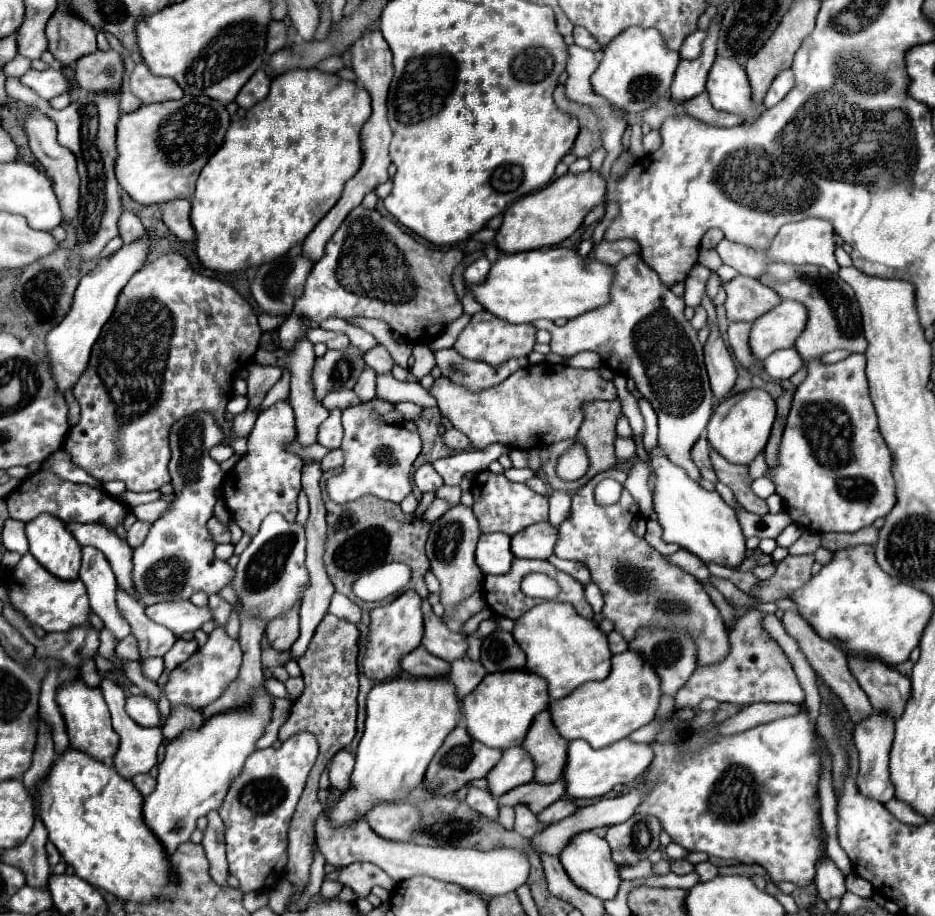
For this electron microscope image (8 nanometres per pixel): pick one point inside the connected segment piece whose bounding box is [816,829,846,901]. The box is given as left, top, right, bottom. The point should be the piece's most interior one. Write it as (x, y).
(830, 882)

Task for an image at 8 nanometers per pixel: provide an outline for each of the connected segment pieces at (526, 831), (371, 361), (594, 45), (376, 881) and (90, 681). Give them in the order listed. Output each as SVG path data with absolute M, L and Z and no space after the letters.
M516 805L516 823L514 823L514 831L520 833L526 839L532 839L532 835L536 835L536 831L540 831L544 825L536 823L536 815L532 815L532 811L528 811L528 807L524 805Z
M378 343L376 347L372 347L370 351L364 353L364 361L366 361L366 365L370 365L376 373L392 371L392 365L394 365L388 349L386 349L384 345L380 345L380 343Z
M574 27L574 41L576 41L576 45L580 45L580 47L584 47L584 49L590 49L590 51L594 51L594 53L602 51L600 43L598 43L584 27Z
M352 863L342 869L338 881L346 887L350 887L358 897L366 897L374 885L380 885L388 891L396 887L396 881L390 879L380 867L372 863Z
M85 659L80 668L80 677L89 687L98 687L101 681L101 674L98 671L93 659Z

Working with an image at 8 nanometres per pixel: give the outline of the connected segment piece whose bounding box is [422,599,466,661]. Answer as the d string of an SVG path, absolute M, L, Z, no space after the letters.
M428 599L422 601L422 613L424 613L424 637L422 645L436 657L444 661L454 661L466 653L466 643L462 633L452 633L440 617L434 615Z

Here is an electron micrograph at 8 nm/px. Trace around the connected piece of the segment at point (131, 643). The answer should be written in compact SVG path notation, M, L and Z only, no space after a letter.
M128 635L126 639L122 639L122 641L116 645L116 655L124 657L124 659L134 659L134 661L140 659L138 641L134 639L134 635Z

